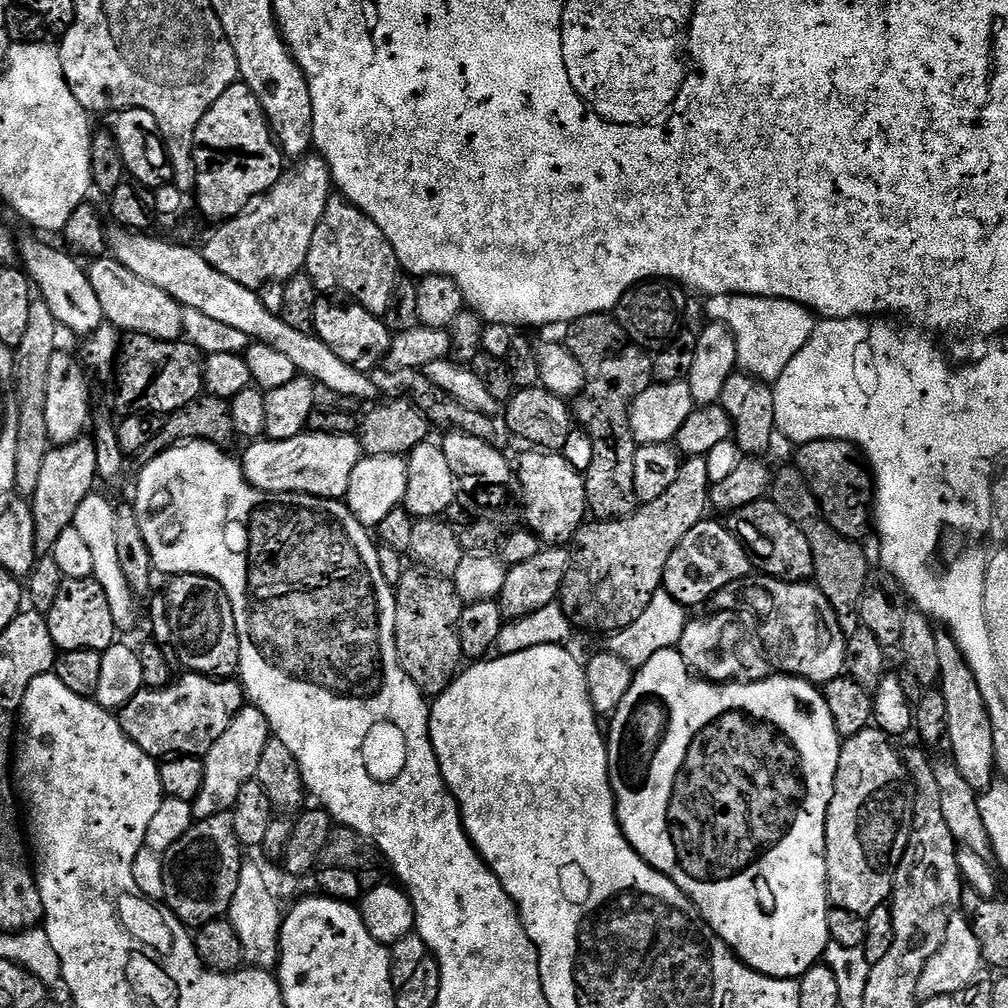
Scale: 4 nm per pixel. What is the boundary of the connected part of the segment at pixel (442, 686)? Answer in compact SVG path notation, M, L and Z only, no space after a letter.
M427 570L405 571L396 593L396 645L400 665L425 697L445 692L461 671L464 651L458 638L458 622L464 609L455 583Z

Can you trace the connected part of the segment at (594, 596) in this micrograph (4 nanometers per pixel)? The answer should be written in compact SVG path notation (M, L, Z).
M690 456L681 463L678 470L678 482L662 494L662 498L654 498L654 502L640 504L636 511L621 520L596 520L585 523L584 527L576 533L574 551L571 553L566 578L560 587L558 603L564 608L568 619L577 629L589 628L592 632L611 634L620 632L630 622L650 606L650 598L661 591L664 583L666 562L670 562L670 554L678 550L678 542L694 530L700 521L710 512L710 474L706 470L703 456Z

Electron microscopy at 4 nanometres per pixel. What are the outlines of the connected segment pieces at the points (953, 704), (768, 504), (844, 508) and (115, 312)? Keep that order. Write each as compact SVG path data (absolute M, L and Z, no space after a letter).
M944 630L937 631L936 641L938 642L938 666L940 667L938 688L946 698L946 722L948 723L946 744L947 747L952 747L950 759L958 766L962 778L970 782L973 790L977 794L983 794L992 787L998 776L996 731L992 729L992 719L986 710L982 690L978 688L972 668L966 662L958 642Z
M765 498L754 502L750 506L742 506L736 512L731 513L726 520L727 527L735 536L740 539L741 544L748 549L748 554L752 558L752 567L757 573L773 580L784 580L787 584L798 584L811 581L814 577L814 550L810 550L810 542L806 534L802 534L799 526L771 499Z
M854 442L852 452L842 446L800 446L795 449L794 467L801 472L820 504L820 513L846 538L860 542L867 532L874 528L876 503L880 493L880 480L876 464L872 464L872 456L868 456L868 448L864 444Z
M101 258L91 261L86 268L90 286L94 286L94 294L98 294L98 302L102 305L102 314L105 321L116 328L121 328L124 334L135 334L137 336L149 336L155 340L171 340L173 342L181 339L184 334L184 308L166 290L158 290L146 278L138 278L134 270L126 270L114 258Z

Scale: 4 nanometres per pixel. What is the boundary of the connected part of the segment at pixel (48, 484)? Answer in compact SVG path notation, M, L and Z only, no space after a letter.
M81 438L49 448L44 459L38 481L38 490L30 497L34 526L36 527L36 550L40 554L51 553L54 542L62 535L62 530L72 527L74 514L78 514L78 506L93 495L95 484L98 484L98 454L96 442L92 438Z

